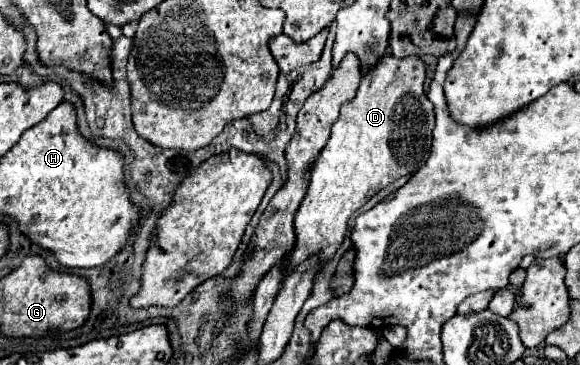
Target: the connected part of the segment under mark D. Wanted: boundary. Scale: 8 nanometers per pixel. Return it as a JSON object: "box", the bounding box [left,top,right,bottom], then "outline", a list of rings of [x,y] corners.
{"box":[287,55,435,271],"outline":[[[383,55],[379,63],[363,75],[357,95],[341,107],[341,115],[331,129],[331,137],[313,165],[305,199],[295,215],[297,241],[295,249],[289,255],[287,271],[295,269],[295,265],[313,255],[321,259],[321,265],[327,259],[331,259],[343,243],[349,217],[359,207],[363,207],[379,189],[387,187],[399,177],[413,175],[425,163],[431,149],[431,131],[435,125],[435,115],[431,101],[425,97],[423,83],[425,83],[425,63],[421,61],[421,57],[399,59],[393,55]]]}

